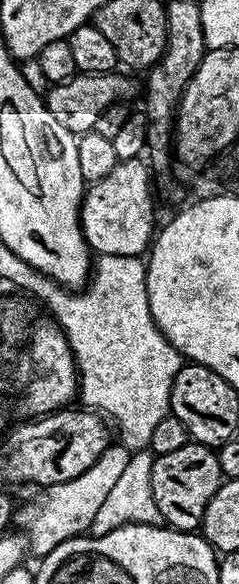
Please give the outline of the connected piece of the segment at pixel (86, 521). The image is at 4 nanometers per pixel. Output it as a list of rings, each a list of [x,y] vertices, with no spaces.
[[[109,444],[108,449],[99,456],[97,463],[87,468],[76,479],[68,480],[64,484],[49,486],[45,490],[46,497],[40,511],[32,510],[26,519],[29,540],[32,539],[36,545],[51,547],[89,532],[95,515],[115,486],[119,476],[122,475],[132,454],[133,452],[122,444]]]

